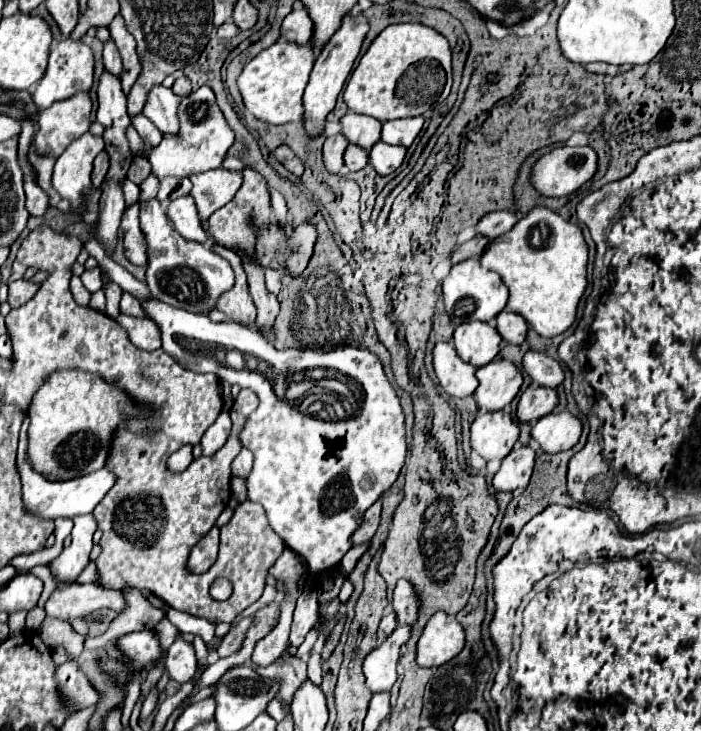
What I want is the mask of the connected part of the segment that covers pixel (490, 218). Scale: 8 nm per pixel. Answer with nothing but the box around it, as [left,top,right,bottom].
[476,211,518,239]

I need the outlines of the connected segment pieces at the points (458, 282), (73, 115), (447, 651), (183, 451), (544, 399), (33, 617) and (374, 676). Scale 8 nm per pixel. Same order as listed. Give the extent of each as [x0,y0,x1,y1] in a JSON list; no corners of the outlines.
[[442,259,508,325],[34,91,90,157],[418,613,464,667],[167,445,192,472],[518,387,558,423],[26,607,46,631],[364,625,412,693]]

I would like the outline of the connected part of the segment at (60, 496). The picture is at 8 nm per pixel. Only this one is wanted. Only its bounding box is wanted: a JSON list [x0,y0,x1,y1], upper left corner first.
[18,413,116,519]

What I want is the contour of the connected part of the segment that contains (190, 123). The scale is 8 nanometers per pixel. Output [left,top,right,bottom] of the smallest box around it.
[148,87,234,179]

